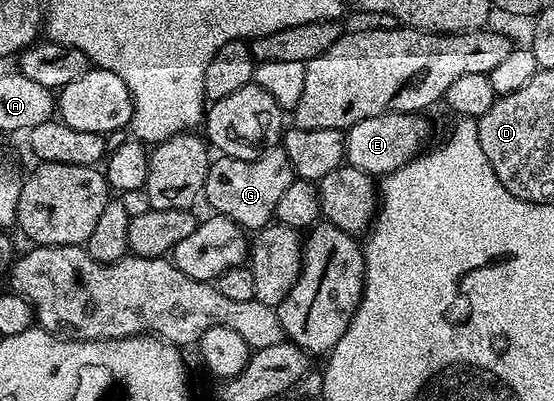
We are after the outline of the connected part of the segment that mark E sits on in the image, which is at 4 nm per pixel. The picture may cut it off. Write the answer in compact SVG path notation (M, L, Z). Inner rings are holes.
M393 109L386 115L366 117L366 121L358 121L353 127L347 128L344 136L344 158L347 166L362 169L362 173L373 177L383 177L402 169L402 165L421 154L425 146L423 143L428 139L425 116L401 111Z

